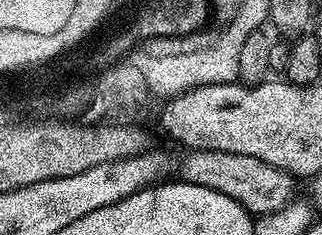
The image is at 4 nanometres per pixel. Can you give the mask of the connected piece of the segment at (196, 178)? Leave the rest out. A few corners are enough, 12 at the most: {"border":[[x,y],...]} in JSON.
{"border":[[189,151],[179,179],[253,216],[289,203],[293,179],[260,158]]}

